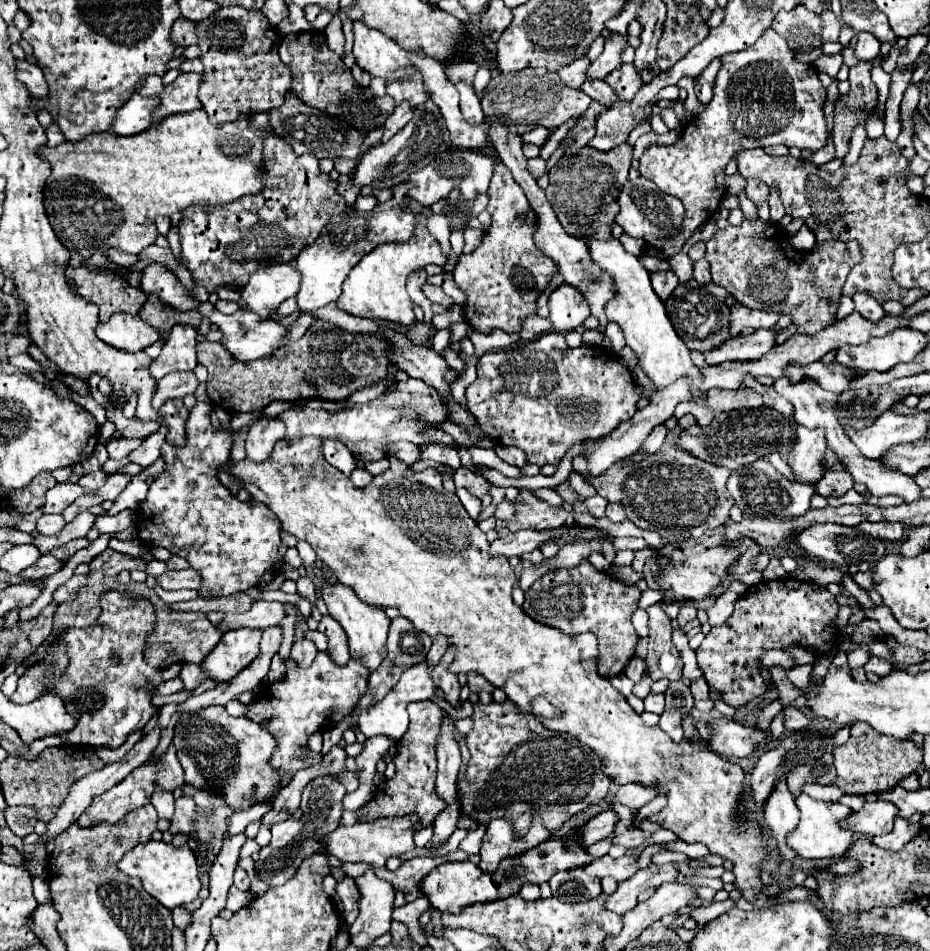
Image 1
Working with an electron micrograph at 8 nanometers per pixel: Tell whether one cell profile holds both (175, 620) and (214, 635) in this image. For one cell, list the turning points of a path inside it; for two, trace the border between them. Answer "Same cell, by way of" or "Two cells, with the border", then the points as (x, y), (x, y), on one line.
Same cell, by way of (175, 629)

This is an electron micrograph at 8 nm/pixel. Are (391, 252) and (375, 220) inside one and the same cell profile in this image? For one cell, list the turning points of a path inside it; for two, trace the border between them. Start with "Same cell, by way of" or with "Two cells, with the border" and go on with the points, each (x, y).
Two cells, with the border (345, 281), (351, 270), (370, 251), (376, 250), (376, 247), (383, 246), (384, 243), (405, 243), (409, 241), (415, 235), (417, 215)

